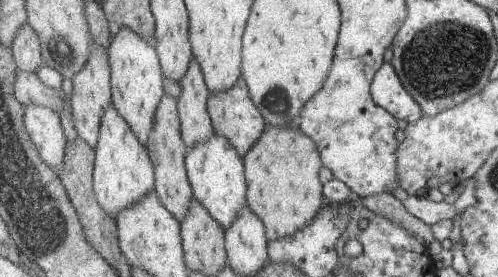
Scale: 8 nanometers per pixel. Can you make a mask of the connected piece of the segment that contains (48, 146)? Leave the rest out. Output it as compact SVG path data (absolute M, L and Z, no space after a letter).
M37 106L23 108L23 111L27 131L31 133L33 145L39 149L39 157L43 157L49 167L60 170L68 145L61 117L54 111Z

